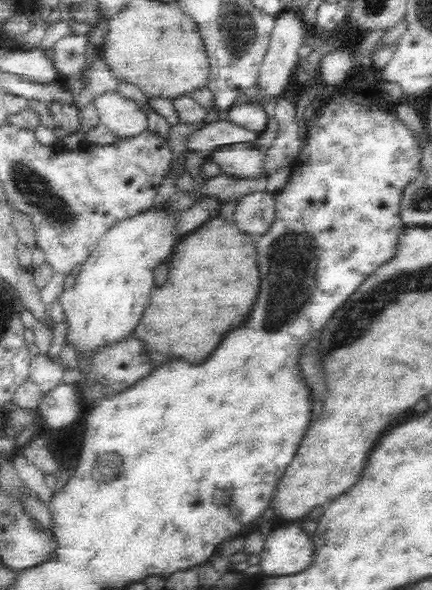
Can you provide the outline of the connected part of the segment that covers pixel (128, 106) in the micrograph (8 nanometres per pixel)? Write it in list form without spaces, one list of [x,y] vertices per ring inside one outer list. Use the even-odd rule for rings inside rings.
[[[118,92],[96,96],[93,104],[99,113],[99,123],[118,138],[134,137],[148,129],[148,118],[142,106]]]

